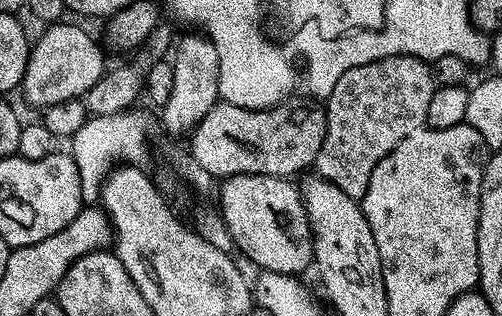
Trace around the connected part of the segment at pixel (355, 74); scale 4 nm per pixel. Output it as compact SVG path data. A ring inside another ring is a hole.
M404 54L402 56L387 56L384 60L374 60L372 64L363 64L359 69L349 68L343 72L336 79L335 88L331 91L329 97L329 103L331 103L331 108L329 107L329 123L327 126L327 137L323 143L323 148L319 151L319 160L321 163L317 168L318 175L322 176L324 180L329 180L332 184L336 184L345 194L356 198L363 197L367 192L367 187L371 185L371 175L379 163L381 163L406 136L411 136L413 133L420 131L420 129L428 123L430 102L437 87L437 81L431 77L431 68L432 65L428 63L428 61L420 60L418 56Z

